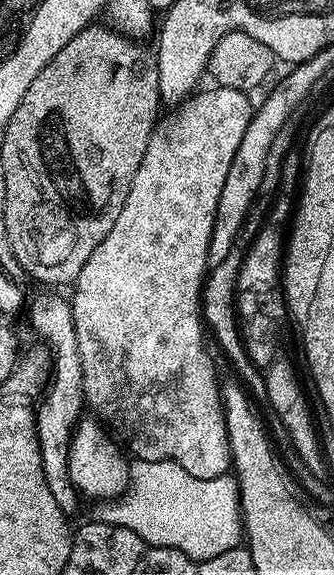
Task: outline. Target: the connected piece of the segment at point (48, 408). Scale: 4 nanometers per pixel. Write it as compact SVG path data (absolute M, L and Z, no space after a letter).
M42 291L38 298L31 300L28 305L28 313L30 309L30 325L34 328L34 333L39 337L39 342L44 343L45 348L52 351L52 376L44 390L44 396L37 402L36 405L36 420L34 426L38 432L38 442L40 443L40 463L44 467L44 479L48 479L48 491L52 491L52 495L56 498L56 503L60 503L63 513L67 515L73 515L74 512L78 509L78 501L80 502L80 494L76 486L72 483L72 475L68 471L68 455L70 454L70 440L74 434L74 428L78 426L80 418L83 416L82 409L84 410L84 398L82 396L82 360L80 359L80 347L76 343L76 327L74 326L74 311L69 300L66 301L62 297L57 297L57 292L54 291Z

